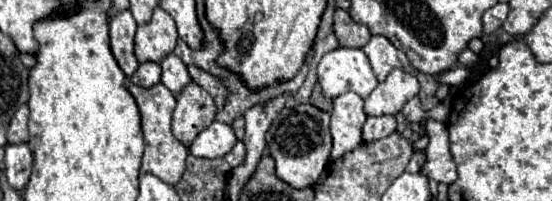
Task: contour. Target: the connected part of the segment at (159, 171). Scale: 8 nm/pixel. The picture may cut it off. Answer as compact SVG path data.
M127 81L127 89L135 97L141 111L141 127L145 137L145 153L143 153L141 171L159 177L163 183L175 185L185 171L185 159L189 155L187 147L181 141L177 141L171 133L171 113L175 109L175 95L163 83L157 83L153 87L139 87Z

